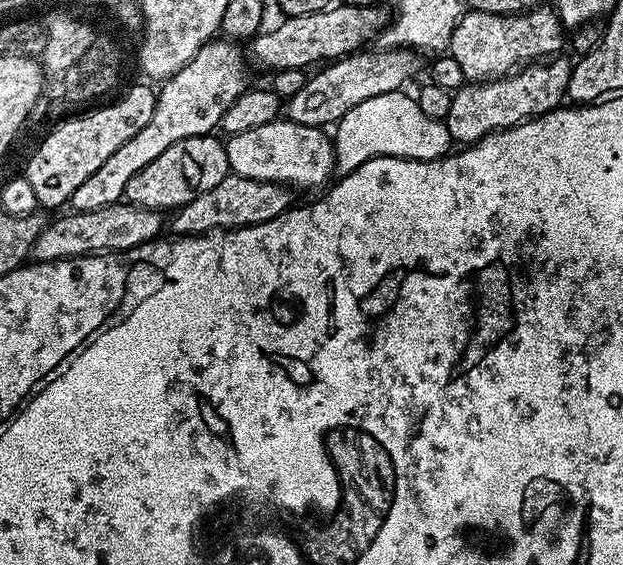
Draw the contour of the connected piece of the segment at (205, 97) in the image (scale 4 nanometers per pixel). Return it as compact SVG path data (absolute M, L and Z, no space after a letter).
M228 39L208 41L174 77L168 78L162 84L165 86L157 93L155 115L151 115L151 123L147 123L147 127L143 127L143 131L139 131L139 135L135 135L135 139L127 139L127 143L123 143L123 147L119 147L119 151L115 151L115 155L110 155L107 163L103 163L103 167L99 167L99 171L93 172L74 191L71 198L72 208L76 212L82 213L83 211L99 211L99 207L118 204L124 198L125 188L127 183L131 183L131 178L134 175L139 175L139 171L143 167L147 167L147 163L151 163L151 159L159 159L159 155L163 155L163 151L167 151L167 147L171 147L183 139L212 134L220 126L227 107L231 107L231 103L235 103L235 99L239 99L239 95L243 95L246 89L250 88L249 69L245 66L245 57L241 54L241 49L240 44Z

